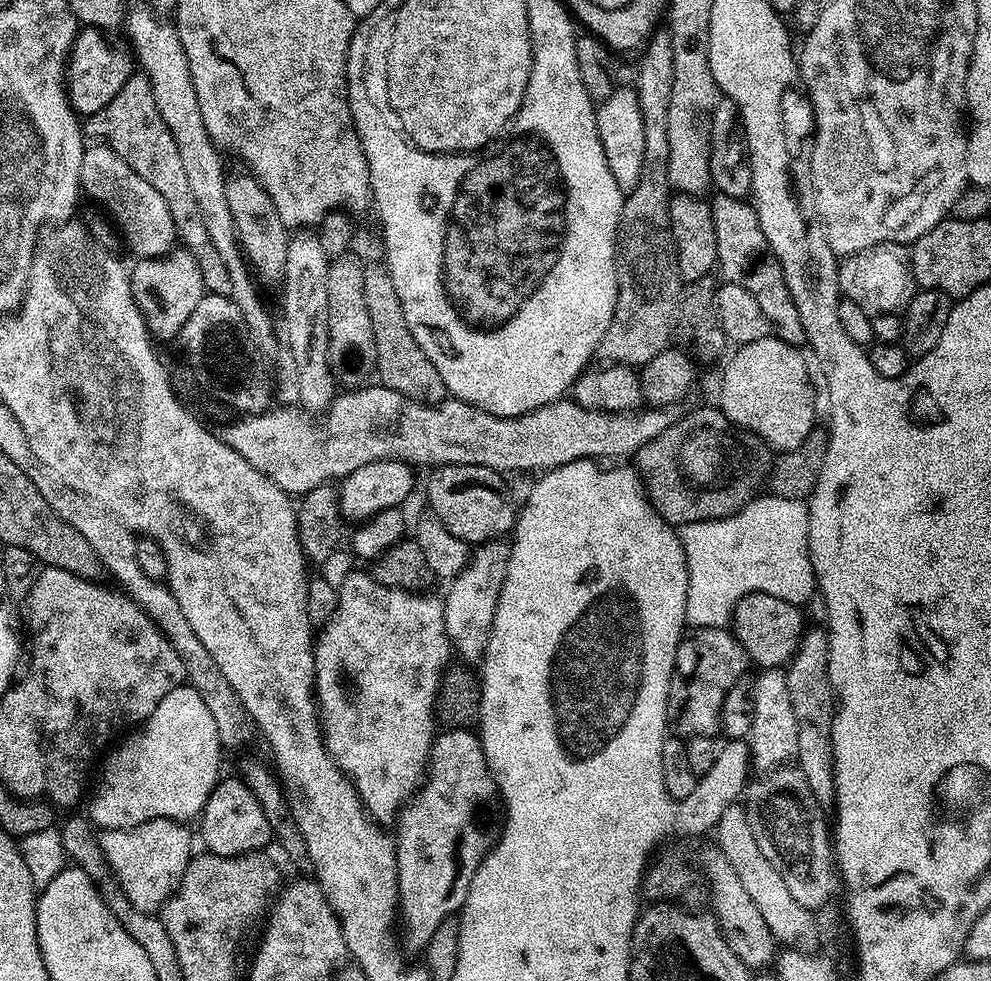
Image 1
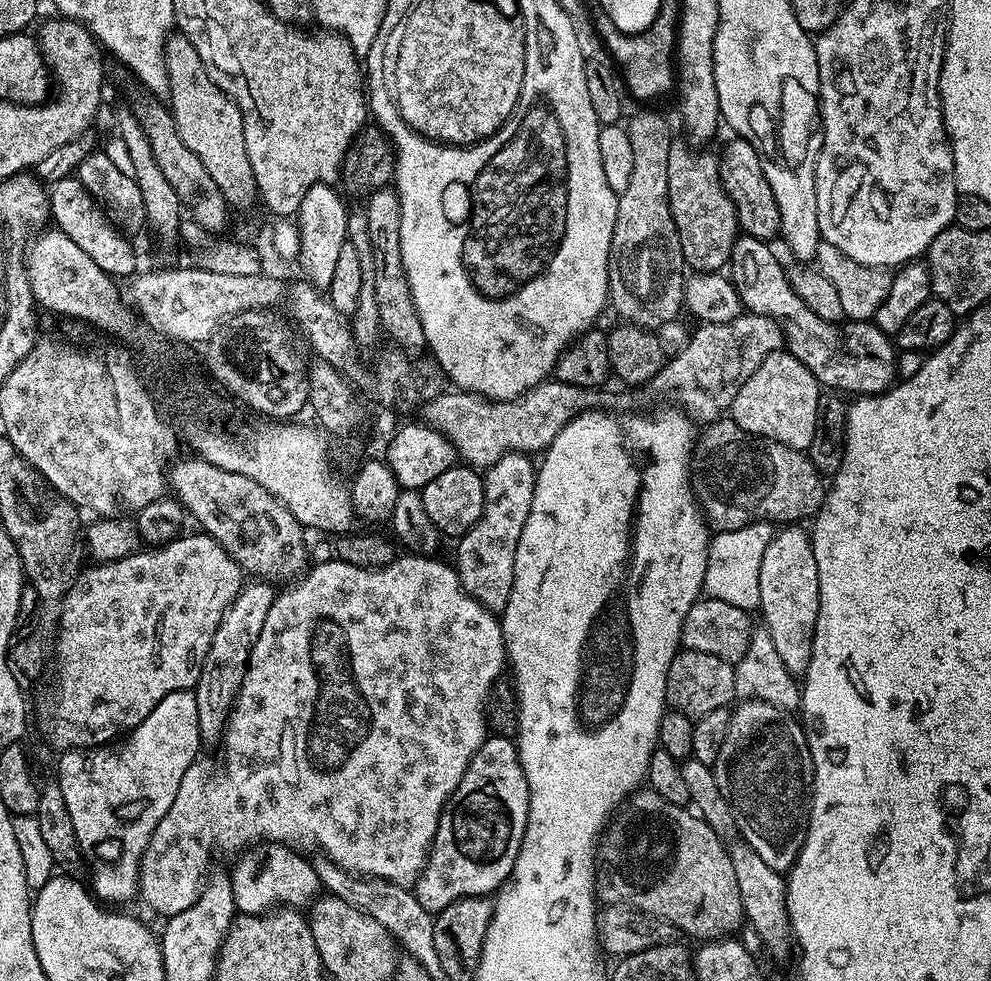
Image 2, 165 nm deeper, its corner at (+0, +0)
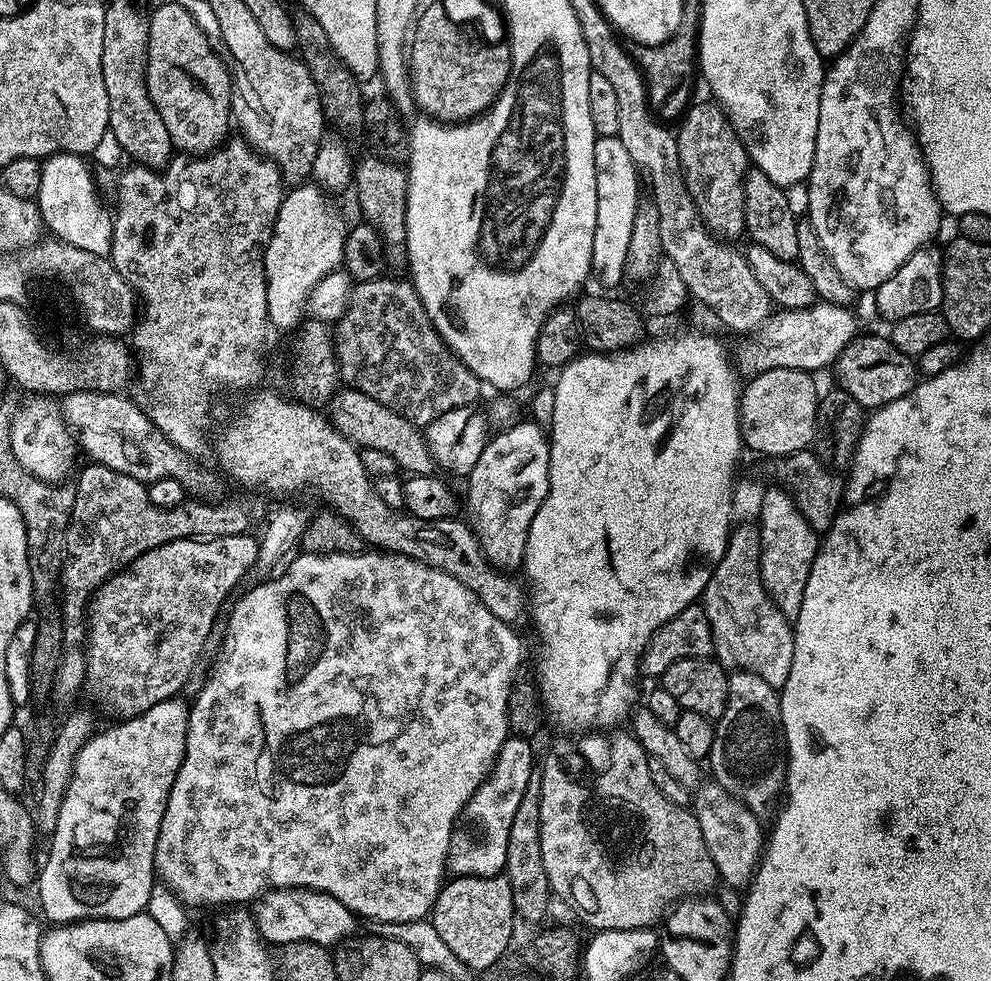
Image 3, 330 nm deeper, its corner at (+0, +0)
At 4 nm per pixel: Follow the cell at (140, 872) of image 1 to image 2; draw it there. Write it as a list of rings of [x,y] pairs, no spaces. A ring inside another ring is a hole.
[[[400,554],[382,568],[359,568],[333,559],[325,564],[309,567],[299,580],[277,591],[276,601],[270,606],[270,614],[266,614],[266,622],[262,622],[262,634],[258,634],[258,642],[254,642],[252,647],[244,681],[224,726],[224,757],[221,760],[197,758],[190,770],[182,774],[174,803],[170,805],[170,810],[166,810],[166,818],[158,822],[140,860],[139,899],[144,899],[161,918],[182,914],[182,910],[190,910],[190,906],[194,906],[209,875],[208,859],[216,844],[228,852],[236,852],[244,847],[247,849],[261,842],[283,844],[285,848],[293,850],[321,848],[325,852],[321,853],[331,863],[361,878],[389,880],[392,884],[405,886],[415,885],[420,871],[428,861],[428,851],[438,830],[442,810],[458,782],[462,782],[462,774],[466,774],[470,758],[474,758],[489,735],[486,719],[488,695],[501,679],[500,671],[503,668],[505,671],[506,668],[499,619],[487,612],[464,589],[451,563],[443,564],[440,560],[432,559],[436,558],[428,554]]]

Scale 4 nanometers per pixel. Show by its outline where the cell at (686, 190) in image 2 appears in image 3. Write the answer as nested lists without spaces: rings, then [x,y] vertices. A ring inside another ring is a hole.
[[[715,102],[709,104],[696,104],[684,116],[680,124],[680,132],[675,133],[678,146],[678,158],[686,178],[686,186],[696,203],[696,209],[704,219],[708,229],[720,238],[732,238],[728,236],[744,236],[744,179],[748,174],[750,161],[748,152],[744,149],[744,143],[740,135],[732,128],[731,122],[725,116],[723,108]]]

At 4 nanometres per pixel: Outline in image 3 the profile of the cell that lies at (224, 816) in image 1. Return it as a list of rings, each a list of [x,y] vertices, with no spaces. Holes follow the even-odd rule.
[[[273,890],[257,899],[254,904],[256,929],[269,946],[287,946],[294,942],[310,942],[331,949],[347,936],[356,932],[357,917],[353,916],[338,898],[330,898],[325,892],[307,890]],[[256,907],[256,908],[255,908]]]

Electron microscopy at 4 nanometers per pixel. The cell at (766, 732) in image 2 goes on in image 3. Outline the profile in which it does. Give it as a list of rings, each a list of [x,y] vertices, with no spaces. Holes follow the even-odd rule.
[[[739,670],[728,678],[728,701],[722,718],[715,721],[714,746],[706,761],[712,767],[715,783],[734,794],[744,805],[760,810],[781,793],[786,775],[786,756],[782,751],[780,694],[758,674]]]

